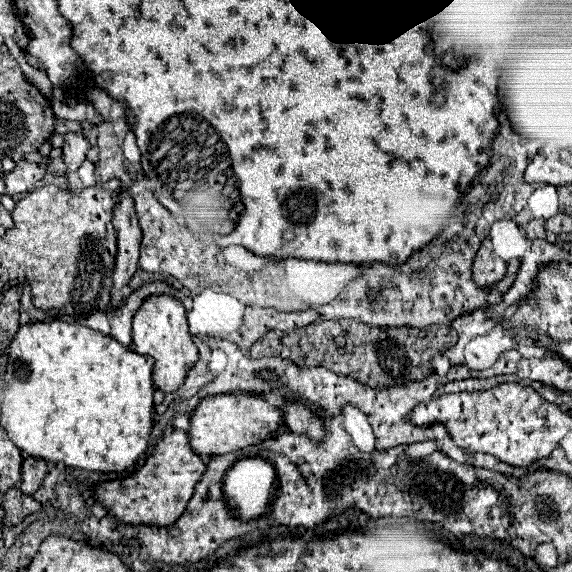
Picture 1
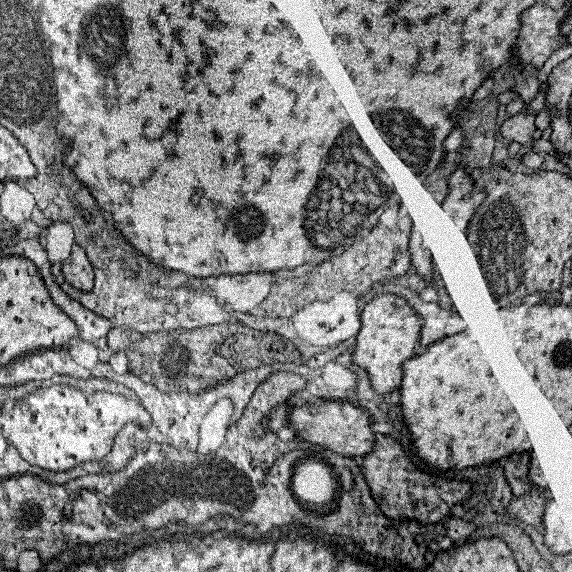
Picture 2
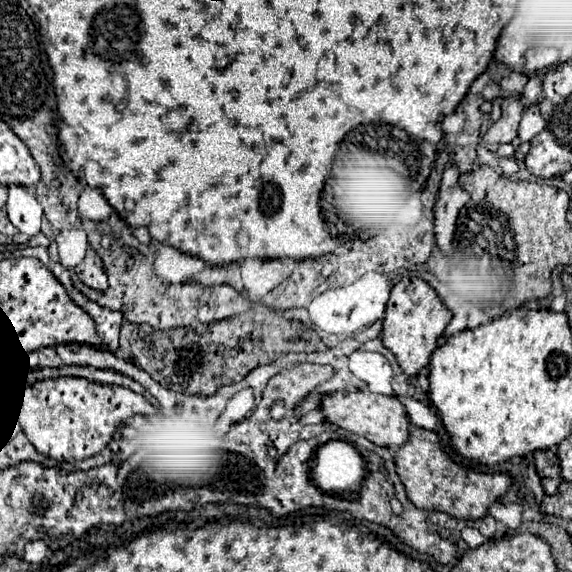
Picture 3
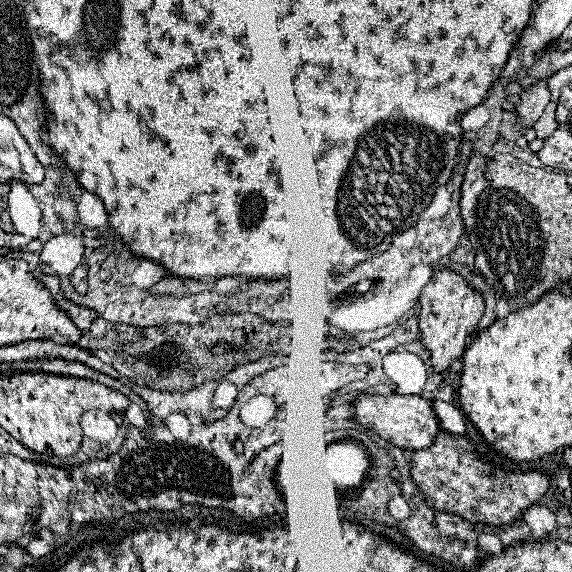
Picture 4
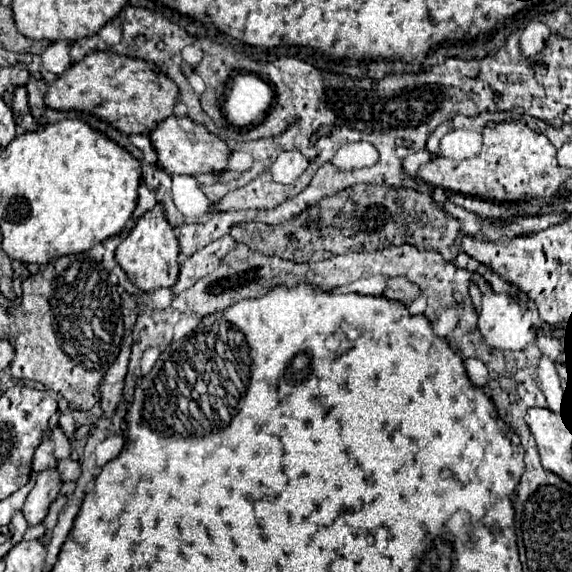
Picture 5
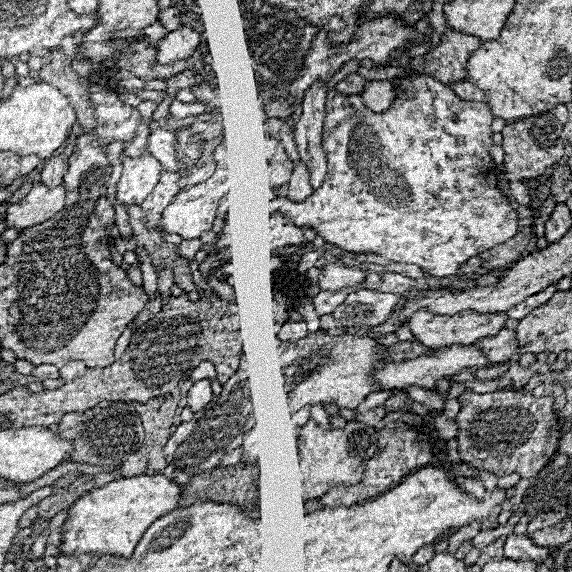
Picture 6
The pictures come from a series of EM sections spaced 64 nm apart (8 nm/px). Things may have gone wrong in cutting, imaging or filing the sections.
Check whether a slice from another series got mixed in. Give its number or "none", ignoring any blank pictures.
6

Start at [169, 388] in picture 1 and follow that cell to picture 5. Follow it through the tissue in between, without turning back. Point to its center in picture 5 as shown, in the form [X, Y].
[148, 255]

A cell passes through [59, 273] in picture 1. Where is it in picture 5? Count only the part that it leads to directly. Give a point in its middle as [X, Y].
[66, 332]

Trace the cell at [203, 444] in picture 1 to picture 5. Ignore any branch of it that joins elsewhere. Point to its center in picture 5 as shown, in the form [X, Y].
[182, 145]

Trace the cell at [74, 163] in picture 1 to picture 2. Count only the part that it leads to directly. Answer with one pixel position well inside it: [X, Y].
[520, 127]

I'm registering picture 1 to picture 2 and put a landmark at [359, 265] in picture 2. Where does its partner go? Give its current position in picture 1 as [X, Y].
[186, 256]

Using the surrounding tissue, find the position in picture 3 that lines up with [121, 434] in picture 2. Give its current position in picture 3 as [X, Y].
[126, 429]

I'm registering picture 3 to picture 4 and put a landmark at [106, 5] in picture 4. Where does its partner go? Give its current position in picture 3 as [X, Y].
[126, 10]

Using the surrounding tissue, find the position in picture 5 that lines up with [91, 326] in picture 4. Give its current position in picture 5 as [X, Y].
[456, 247]

